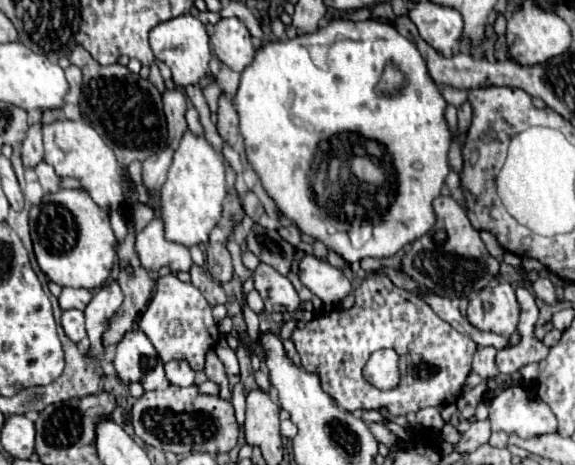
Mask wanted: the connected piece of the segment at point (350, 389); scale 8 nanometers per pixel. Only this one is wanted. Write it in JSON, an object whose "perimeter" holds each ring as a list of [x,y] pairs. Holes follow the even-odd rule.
{"perimeter":[[[370,273],[354,291],[354,297],[356,303],[350,309],[336,309],[328,315],[314,317],[306,323],[304,329],[296,329],[292,333],[292,341],[300,353],[302,367],[306,367],[306,371],[318,371],[318,375],[322,375],[322,387],[326,387],[326,391],[334,395],[334,401],[340,407],[346,407],[346,411],[354,413],[360,413],[362,409],[386,407],[392,415],[406,415],[410,411],[416,413],[424,407],[446,407],[446,403],[456,403],[466,377],[470,375],[476,343],[470,337],[454,331],[450,323],[442,321],[426,301],[404,289],[398,289],[384,273]],[[386,347],[394,349],[400,357],[400,383],[396,389],[380,391],[374,385],[366,383],[362,369],[374,351]]]}

